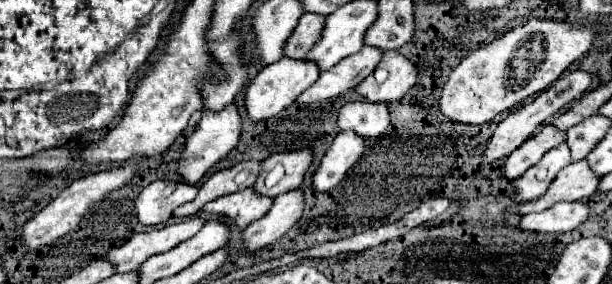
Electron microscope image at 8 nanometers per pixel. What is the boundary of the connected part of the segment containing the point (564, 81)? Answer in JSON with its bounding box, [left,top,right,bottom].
[485,70,593,164]

